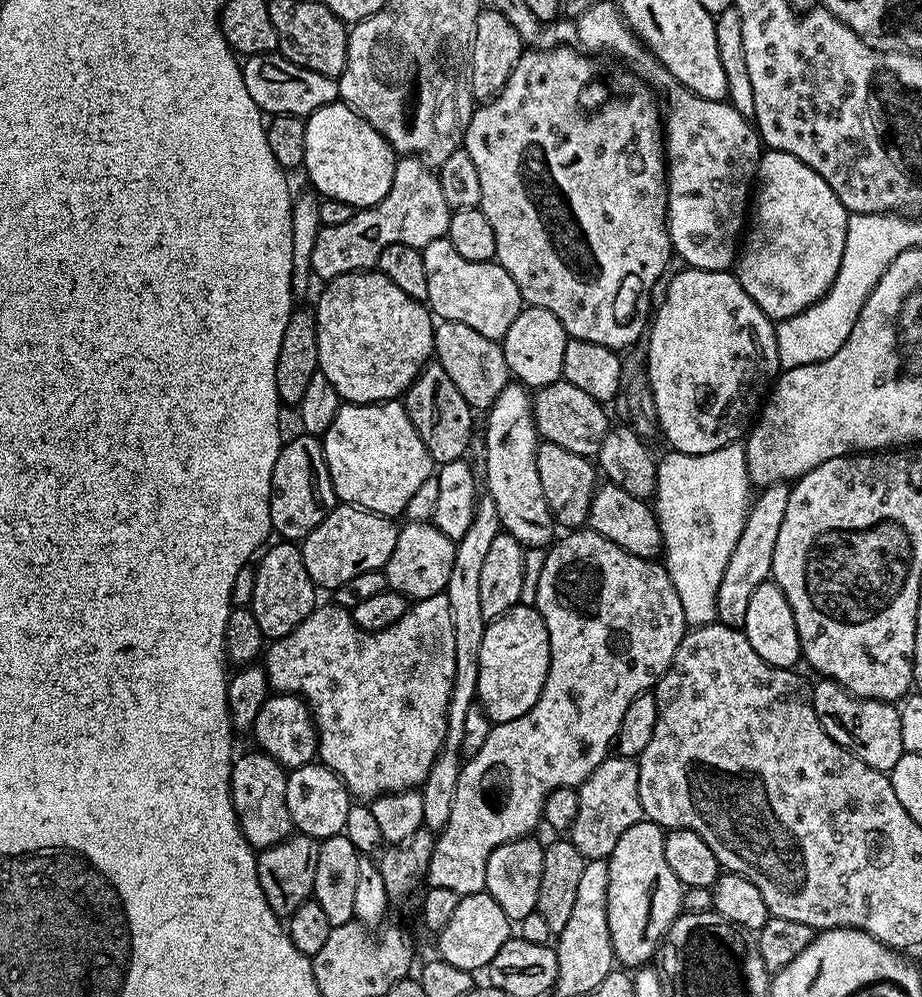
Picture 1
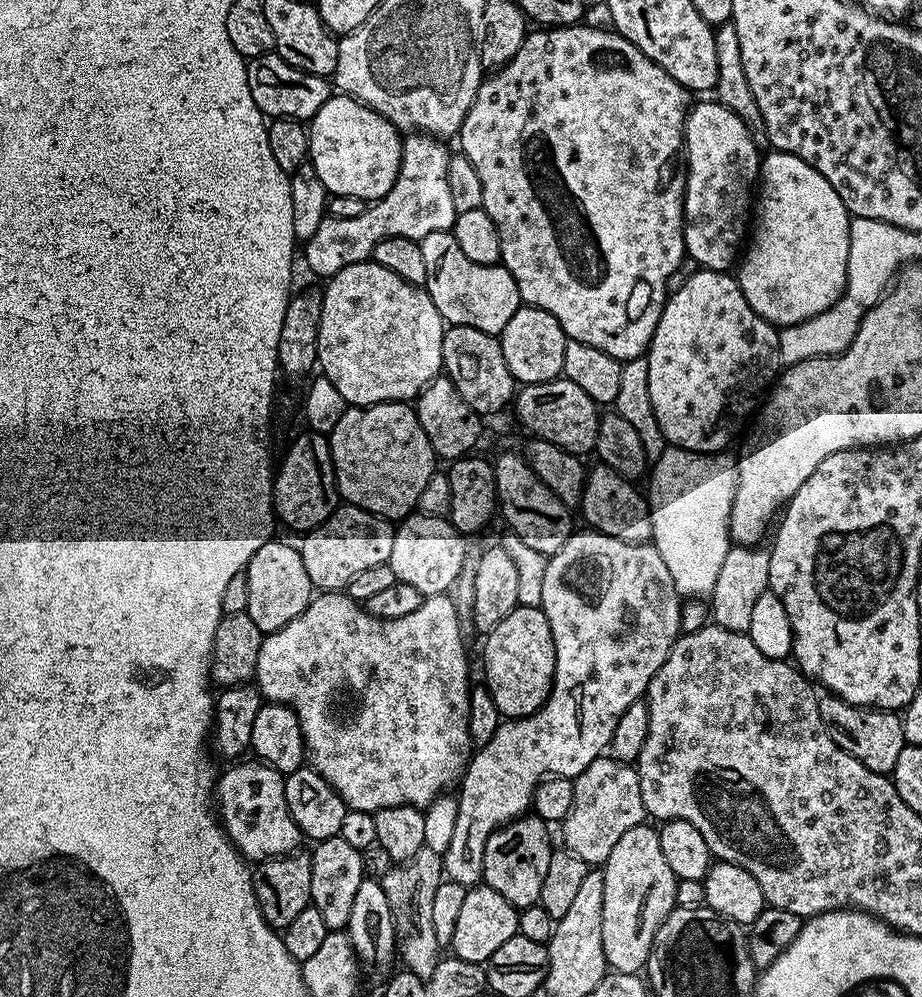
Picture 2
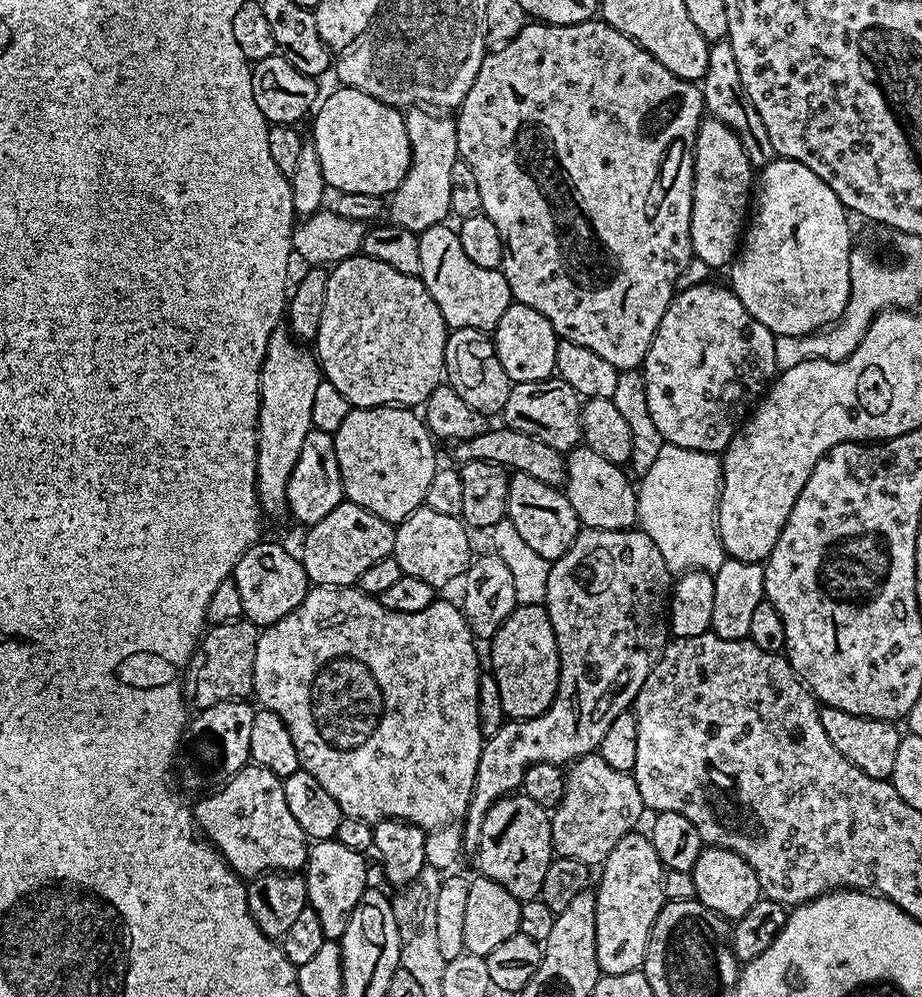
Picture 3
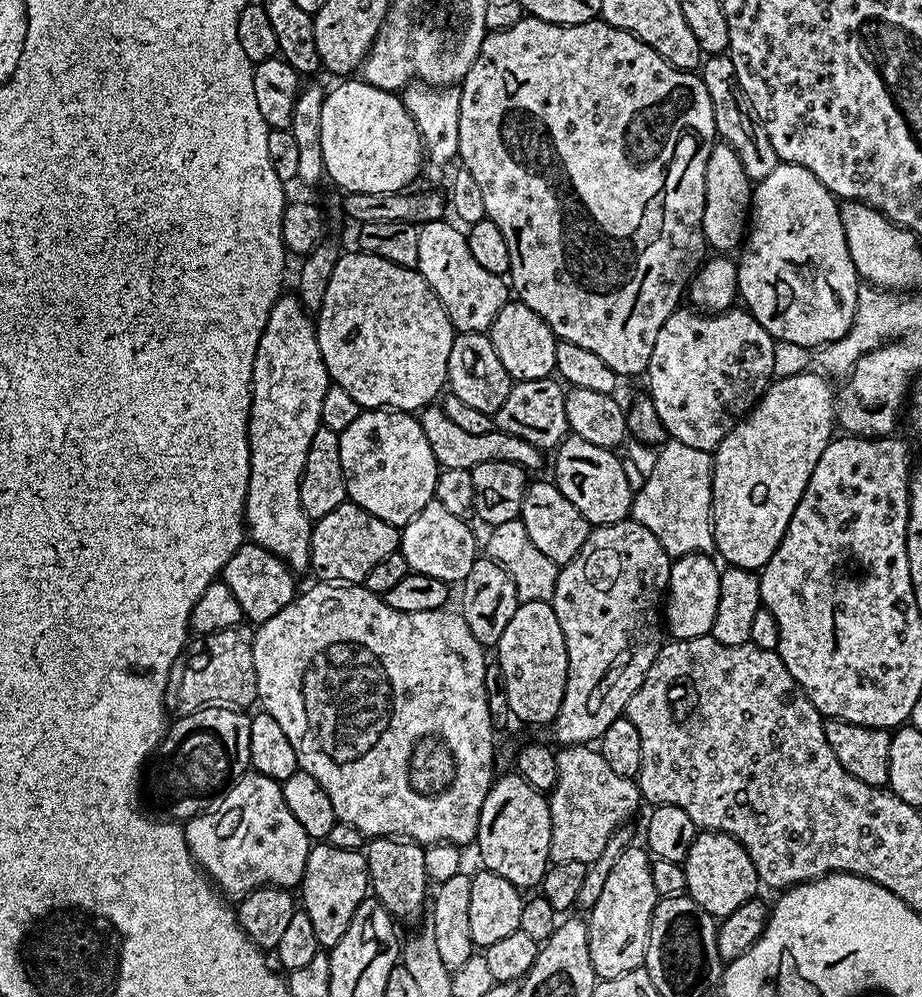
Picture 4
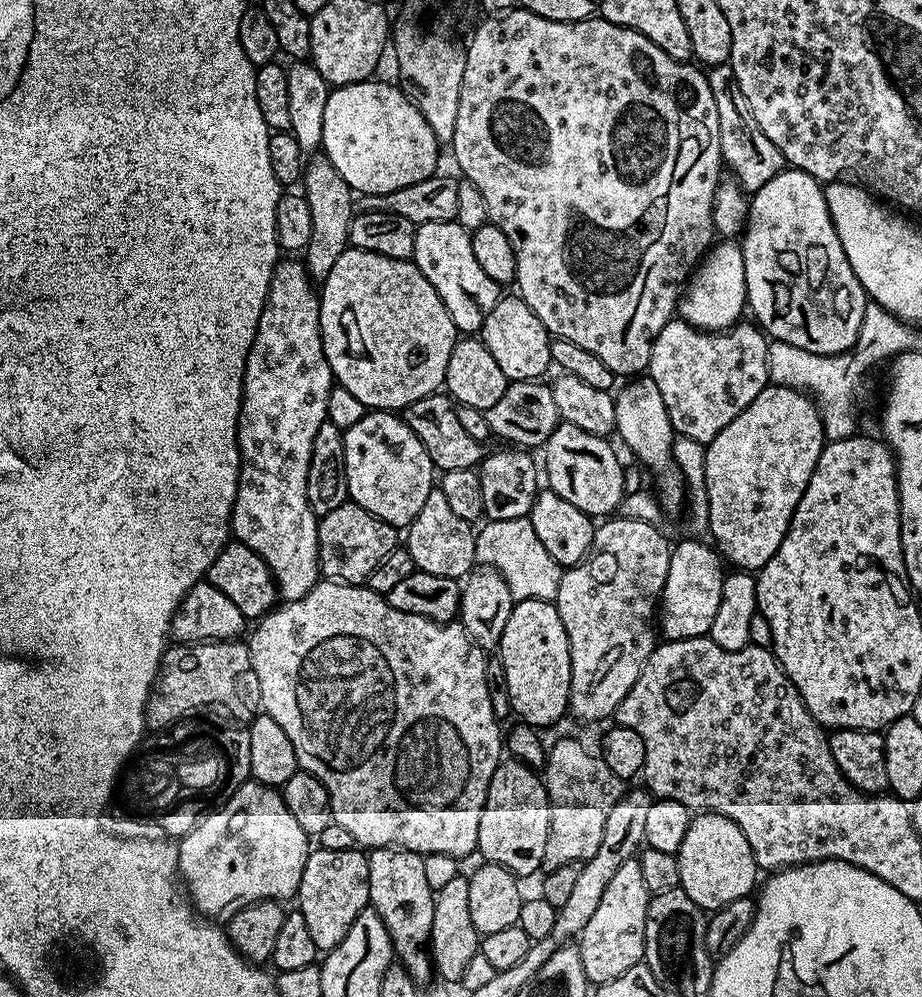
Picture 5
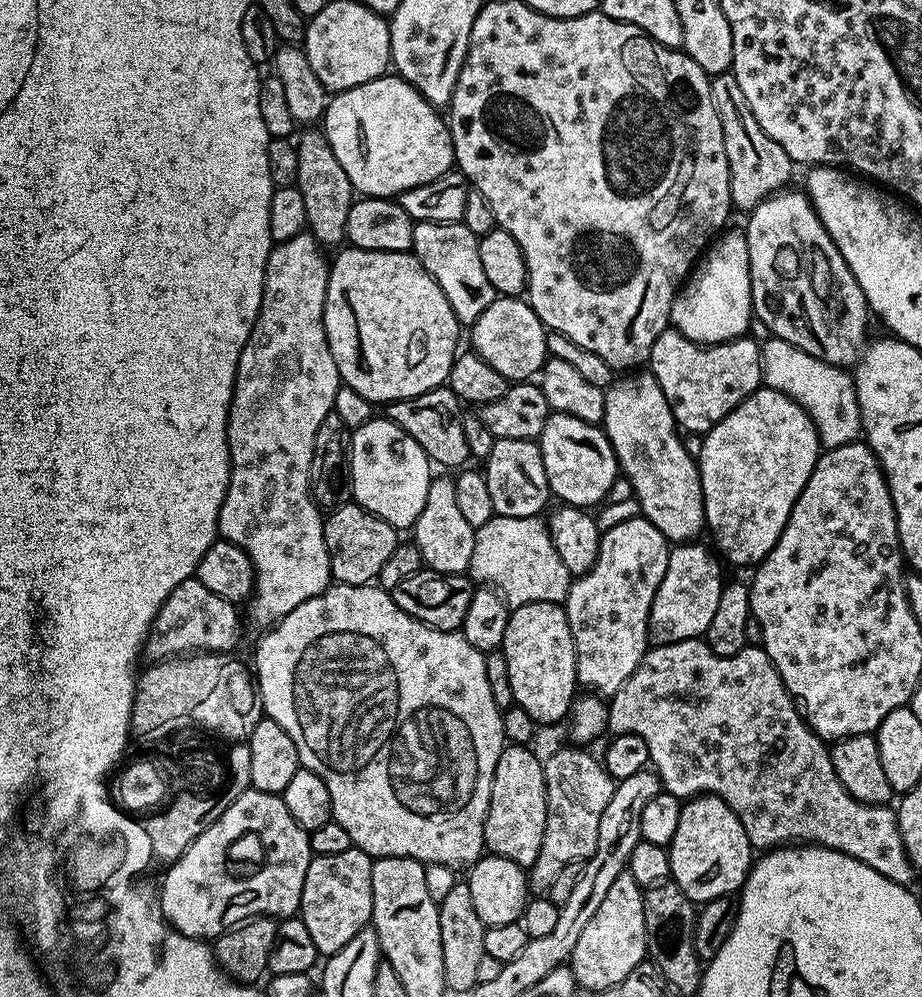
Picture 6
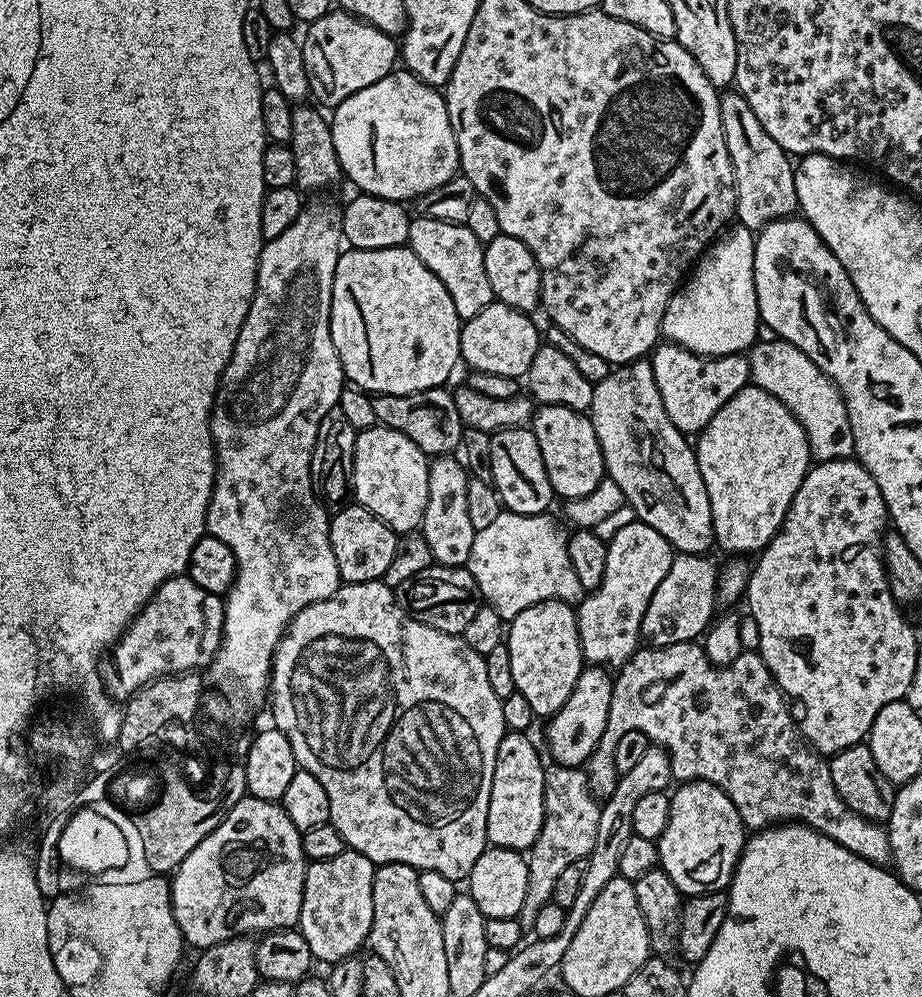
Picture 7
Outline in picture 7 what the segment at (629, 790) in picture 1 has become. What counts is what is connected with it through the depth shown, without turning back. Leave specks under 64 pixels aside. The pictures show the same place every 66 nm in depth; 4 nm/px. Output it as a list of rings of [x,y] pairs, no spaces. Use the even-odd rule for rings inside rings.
[[[553,763],[544,769],[544,806],[541,832],[532,847],[526,852],[528,861],[528,881],[526,882],[526,902],[518,917],[525,930],[534,926],[538,910],[552,903],[554,882],[570,866],[579,860],[587,861],[594,850],[594,838],[598,838],[598,818],[601,801],[593,794],[588,784],[588,773],[583,767],[571,768]]]

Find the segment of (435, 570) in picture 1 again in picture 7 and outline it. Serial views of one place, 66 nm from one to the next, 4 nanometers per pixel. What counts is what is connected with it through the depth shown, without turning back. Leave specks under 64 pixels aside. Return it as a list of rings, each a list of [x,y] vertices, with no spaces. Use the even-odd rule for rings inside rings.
[[[455,455],[437,456],[428,465],[428,497],[426,514],[419,526],[430,546],[430,554],[437,565],[446,568],[458,568],[467,565],[470,558],[470,546],[473,545],[476,528],[470,522],[466,510],[466,486],[470,473]]]

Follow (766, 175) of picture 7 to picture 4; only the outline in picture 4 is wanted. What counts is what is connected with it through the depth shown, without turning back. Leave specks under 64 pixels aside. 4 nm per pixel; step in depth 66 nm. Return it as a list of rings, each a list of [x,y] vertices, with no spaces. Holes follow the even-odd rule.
[[[726,54],[708,56],[702,64],[702,79],[710,94],[710,102],[714,106],[714,122],[717,137],[728,144],[738,154],[746,174],[754,182],[759,182],[770,174],[777,166],[776,151],[770,146],[770,138],[766,138],[766,130],[762,122],[754,114],[754,106],[750,106],[750,98],[746,98],[746,90],[738,82],[738,73],[734,70],[734,62]]]

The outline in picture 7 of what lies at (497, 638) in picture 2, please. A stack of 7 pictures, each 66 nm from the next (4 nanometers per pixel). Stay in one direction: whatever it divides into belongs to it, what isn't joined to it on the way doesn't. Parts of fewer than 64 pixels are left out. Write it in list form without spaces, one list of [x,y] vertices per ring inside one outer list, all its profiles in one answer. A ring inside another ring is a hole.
[[[546,600],[522,610],[507,625],[506,643],[516,690],[530,702],[537,718],[551,718],[566,706],[586,664],[580,650],[575,607],[564,600]]]

